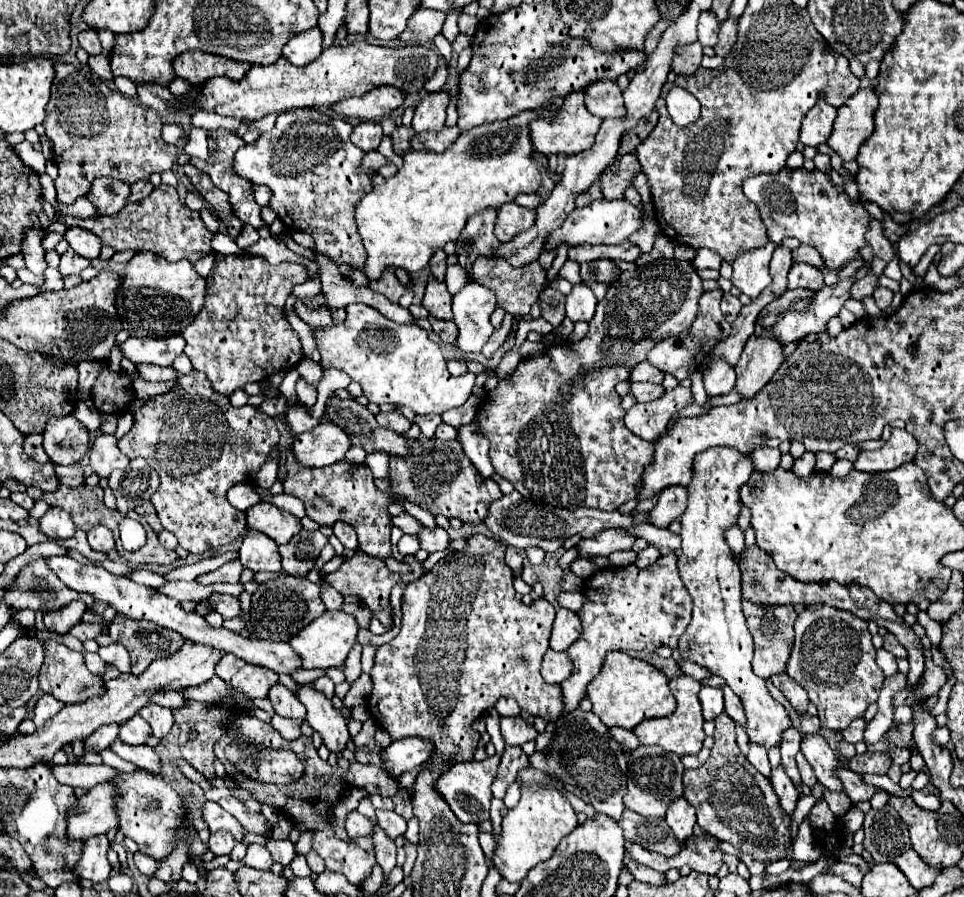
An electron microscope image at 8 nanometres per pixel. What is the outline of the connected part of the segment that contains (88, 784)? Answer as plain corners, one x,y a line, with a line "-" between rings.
66,764
66,766
52,766
54,776
58,782
68,784
68,786
82,786
82,788
94,788
96,784
102,784
114,774
120,774
120,770
112,766
88,766
88,764

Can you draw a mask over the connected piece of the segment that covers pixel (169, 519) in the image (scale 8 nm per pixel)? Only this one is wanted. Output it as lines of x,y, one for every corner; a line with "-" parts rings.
194,370
194,372
186,374
186,376
182,376
172,392
162,394
162,396
154,396
154,398
150,398
146,404
142,404
142,406
134,412
134,426
132,426
132,430
118,440
118,446
120,446
120,450
122,450
128,458
138,458
138,456
140,456
140,458
144,458
144,460
148,462
150,468
154,468
154,470
158,472
158,476
160,476
160,486
158,486
158,490
152,494
152,504
154,504
154,508
156,508
156,512
158,512
158,518
160,518
162,526
164,526
166,530
170,530
172,534
176,534
178,544
180,544
184,550
188,550
190,554
204,554
206,550
216,550
216,548
220,548
220,546
230,544
230,542
236,540
238,536
244,536
244,534
246,534
246,530
248,530
248,528
246,528
246,514
240,512
240,510
236,510
232,504
228,504
226,492
228,492
228,488
232,488
234,484
254,482
254,478
256,478
260,466
264,464
270,448
272,448
274,444
278,444
278,440
280,440
280,432
278,432
278,426
276,426
276,420
274,420
274,418
266,416
264,412
258,412
254,406
234,408
234,406
230,404
228,396
222,396
222,394
218,394
218,392
214,392
214,390
210,388
210,382
206,380
206,374
200,374
200,372

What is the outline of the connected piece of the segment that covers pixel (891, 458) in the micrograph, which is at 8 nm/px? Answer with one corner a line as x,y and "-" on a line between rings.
894,428
886,446
876,452
862,452
854,462
854,468
862,472
894,470
904,462
912,462
916,448
918,448
918,442
912,434
908,434
906,430

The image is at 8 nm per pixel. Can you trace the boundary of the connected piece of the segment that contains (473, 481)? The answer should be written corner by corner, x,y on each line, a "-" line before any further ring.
418,438
412,444
412,458
390,458
390,484
398,496
420,504
432,514
444,514
446,518
460,518
472,524
482,522
490,502
502,498
498,484
478,474
458,440
444,442
436,438

